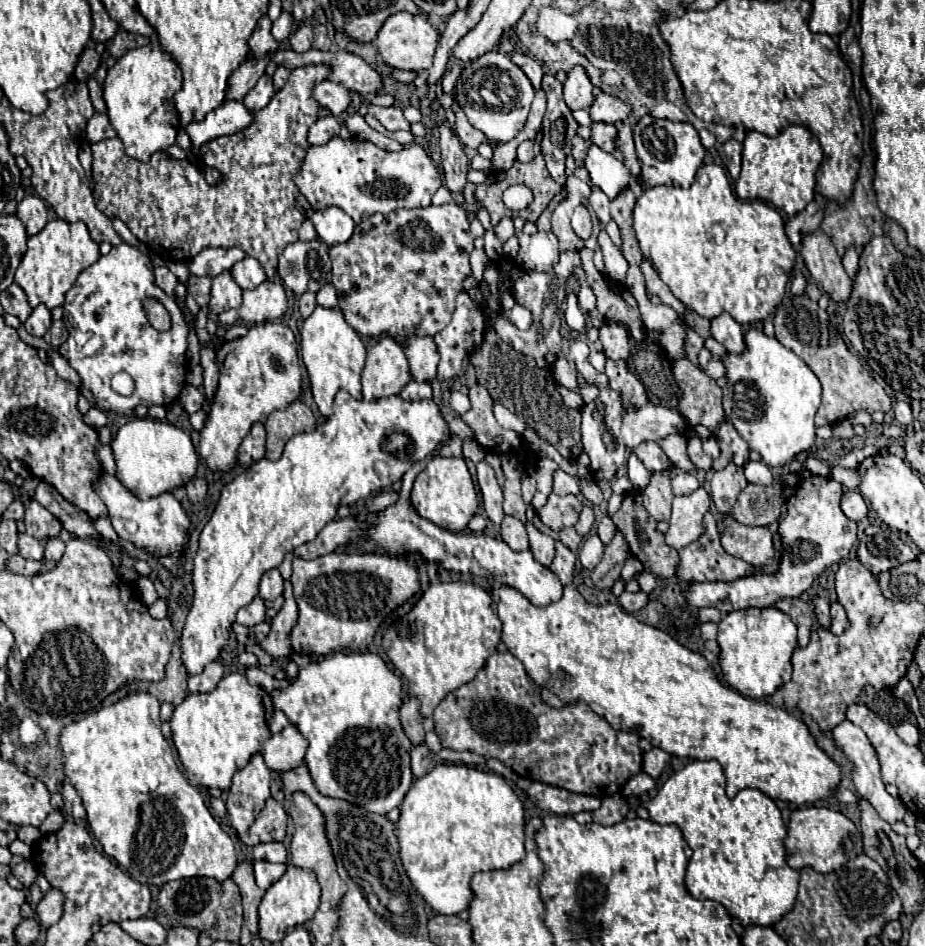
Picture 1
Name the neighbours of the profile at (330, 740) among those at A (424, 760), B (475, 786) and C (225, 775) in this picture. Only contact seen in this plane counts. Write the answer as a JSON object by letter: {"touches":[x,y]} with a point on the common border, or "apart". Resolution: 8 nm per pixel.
{"A":{"touches":[409,763]},"B":{"touches":[406,793]},"C":{"touches":[271,700]}}

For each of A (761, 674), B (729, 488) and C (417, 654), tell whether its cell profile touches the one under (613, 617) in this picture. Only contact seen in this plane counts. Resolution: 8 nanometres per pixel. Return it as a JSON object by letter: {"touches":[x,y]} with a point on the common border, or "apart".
{"A":{"touches":[743,694]},"B":"apart","C":{"touches":[497,614]}}

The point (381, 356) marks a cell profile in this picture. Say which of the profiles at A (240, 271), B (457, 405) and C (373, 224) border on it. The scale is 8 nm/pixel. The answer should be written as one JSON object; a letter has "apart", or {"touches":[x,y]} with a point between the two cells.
{"A":"apart","B":"apart","C":{"touches":[392,338]}}

